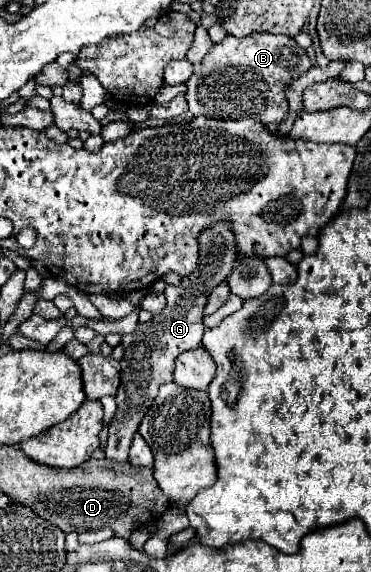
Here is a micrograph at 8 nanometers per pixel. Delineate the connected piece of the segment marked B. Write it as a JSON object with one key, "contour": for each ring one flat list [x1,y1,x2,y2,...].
{"contour":[[255,32,245,38,225,36,221,42,211,46,211,50,203,58,203,62,195,64,193,74,185,84,187,86,185,98,189,102,189,110,193,112,193,116,203,114,209,118,231,118,231,120,251,116,251,118,259,118,257,122,261,122,265,126,277,126,289,114,289,106,287,106,287,98,285,98,285,90,287,90,289,82,293,78,299,78,301,74,305,74,309,68,311,68,309,56,289,36,275,36,269,32]]}

